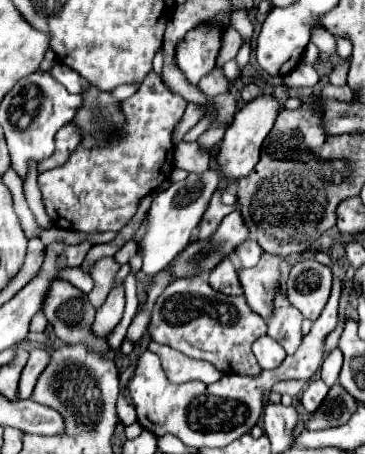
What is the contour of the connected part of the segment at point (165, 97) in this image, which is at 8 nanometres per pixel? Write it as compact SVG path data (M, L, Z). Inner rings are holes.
M151 71L139 91L123 101L127 127L117 137L117 145L91 151L79 145L65 165L39 175L45 211L53 227L83 233L119 231L129 221L129 215L137 211L137 203L169 179L173 171L171 133L183 117L185 107L187 101L169 93L159 75Z

